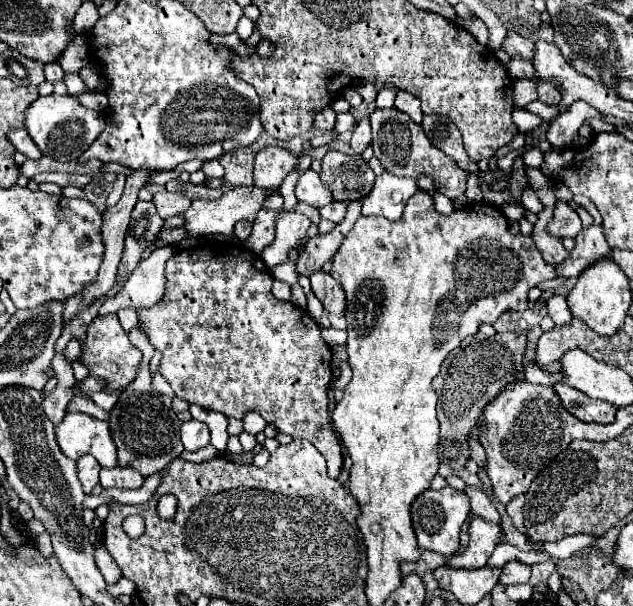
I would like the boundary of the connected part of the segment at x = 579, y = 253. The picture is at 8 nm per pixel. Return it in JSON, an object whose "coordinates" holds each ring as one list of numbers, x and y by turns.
{"coordinates":[[591,224,589,228,583,228,579,236,575,238,575,248,571,250,569,258,557,264,555,274,563,278,577,278,581,270,589,264,593,264,597,258,611,256,609,244,603,234,603,226]]}

